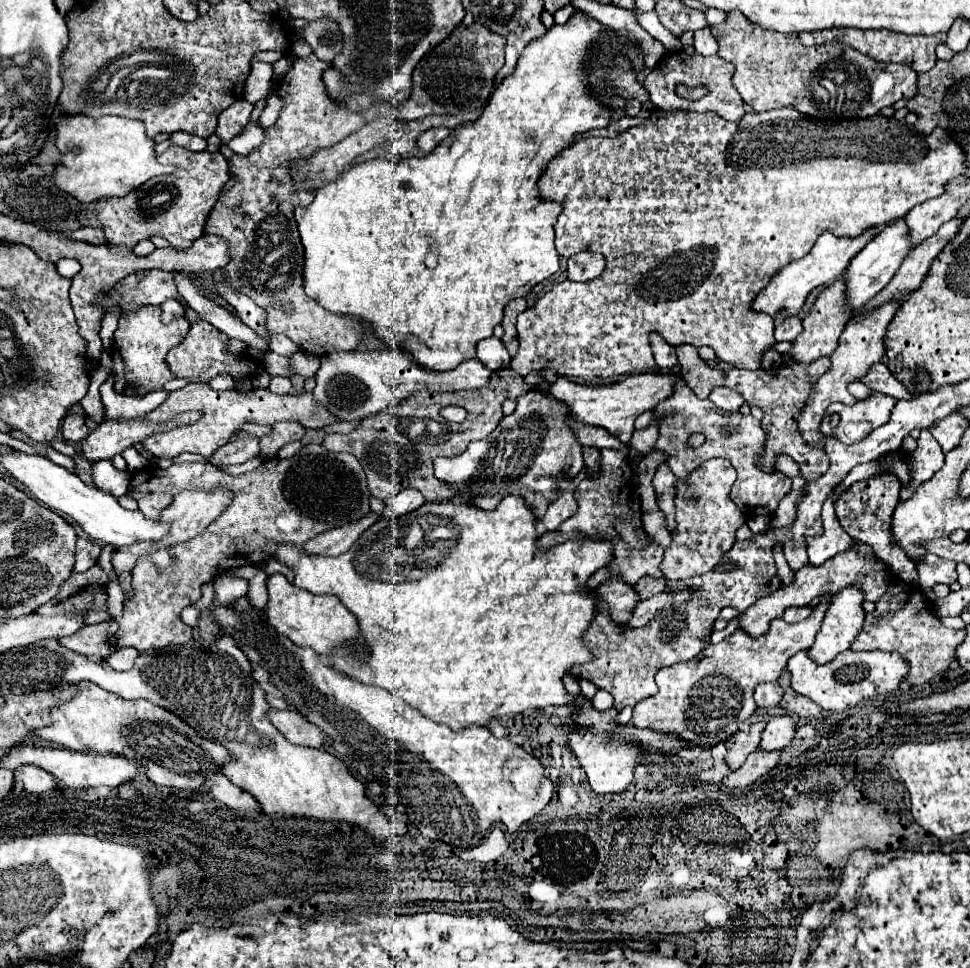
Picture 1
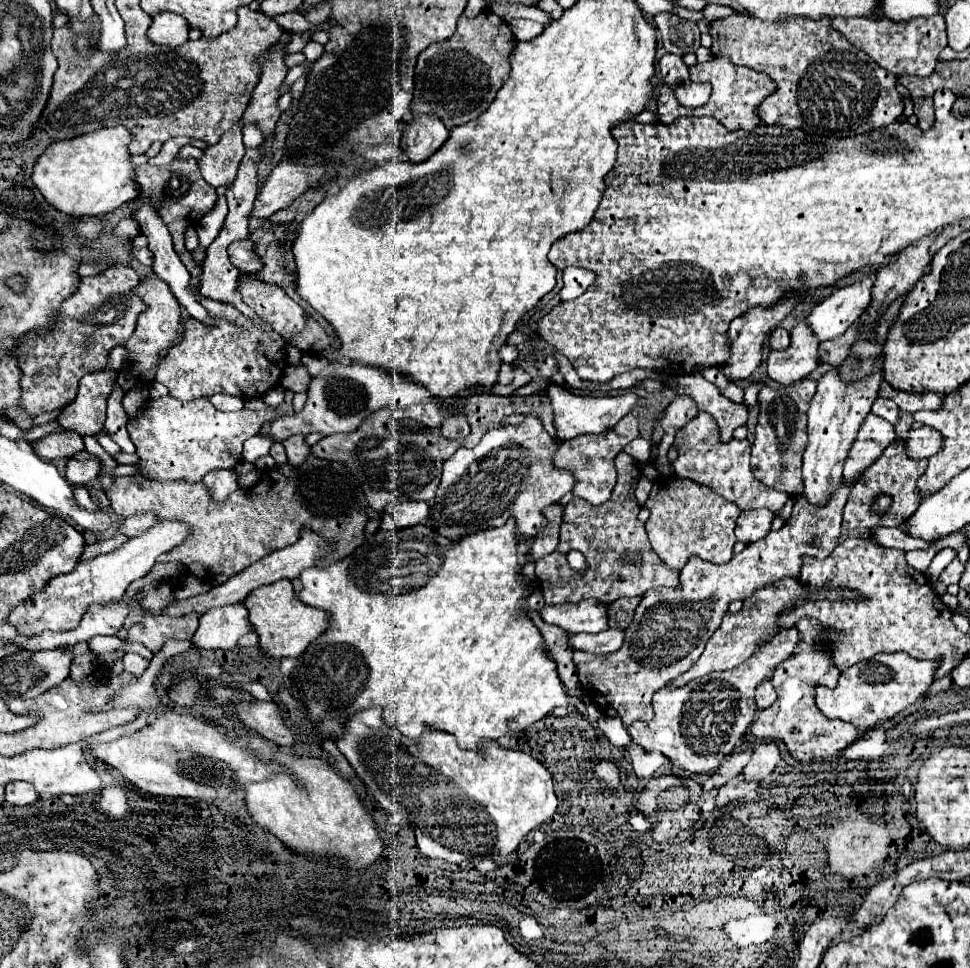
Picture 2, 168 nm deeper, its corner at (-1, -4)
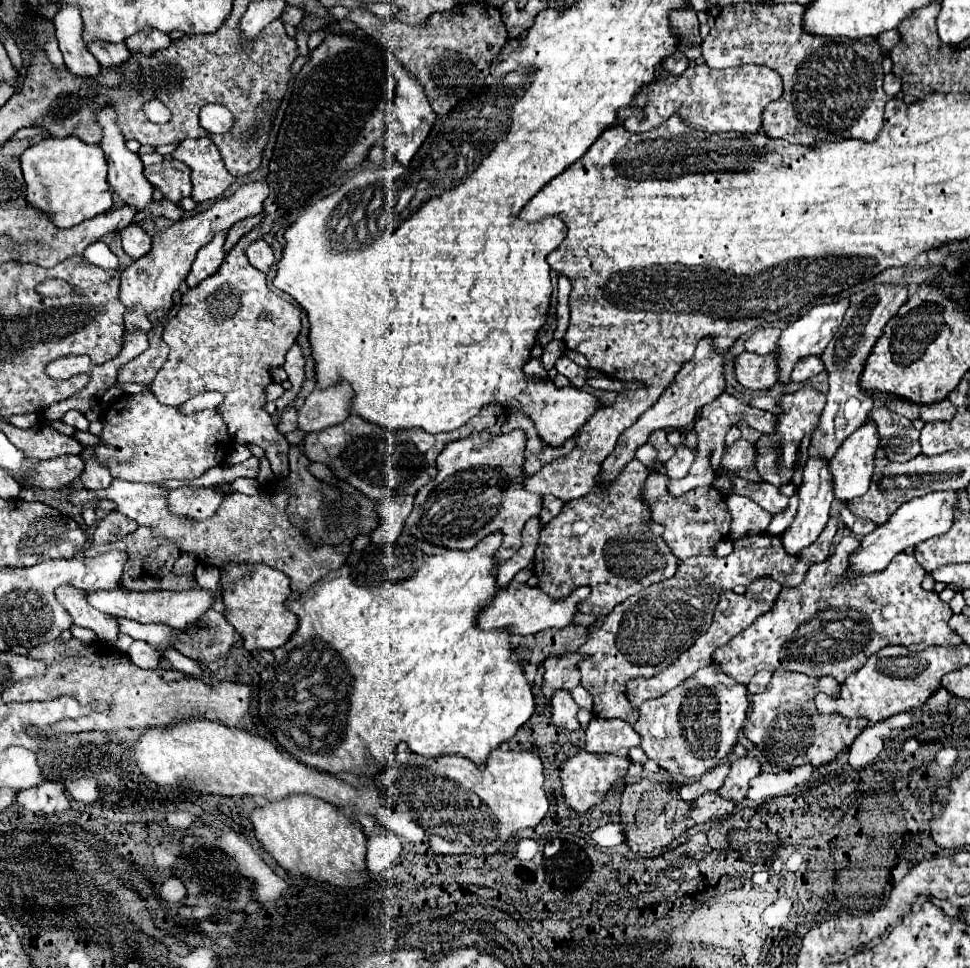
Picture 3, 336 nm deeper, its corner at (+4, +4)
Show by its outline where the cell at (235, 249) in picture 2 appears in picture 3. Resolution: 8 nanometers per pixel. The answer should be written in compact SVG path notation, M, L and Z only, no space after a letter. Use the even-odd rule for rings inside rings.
M262 239L250 243L250 245L244 249L244 253L246 253L246 257L250 259L250 263L252 263L256 269L264 271L264 273L268 273L268 269L274 265L272 249L270 249L270 245L268 245L266 241L262 241Z

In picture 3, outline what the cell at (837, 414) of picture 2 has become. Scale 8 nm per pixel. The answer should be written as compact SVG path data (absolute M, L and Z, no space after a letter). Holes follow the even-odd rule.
M810 457L806 467L804 467L804 473L802 473L802 485L798 489L798 497L800 497L800 507L798 507L798 515L794 517L794 521L790 523L790 527L784 531L782 535L782 543L784 543L784 549L792 555L798 555L804 547L812 545L818 535L822 533L826 521L828 521L828 515L830 515L830 503L834 501L834 481L832 481L832 475L830 475L830 463L822 457Z

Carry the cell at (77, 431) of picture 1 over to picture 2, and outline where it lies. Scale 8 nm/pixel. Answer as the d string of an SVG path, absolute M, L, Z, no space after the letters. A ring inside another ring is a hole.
M75 431L67 433L51 433L43 439L37 439L33 443L33 451L41 459L61 459L61 457L73 457L75 453L83 451L83 439Z

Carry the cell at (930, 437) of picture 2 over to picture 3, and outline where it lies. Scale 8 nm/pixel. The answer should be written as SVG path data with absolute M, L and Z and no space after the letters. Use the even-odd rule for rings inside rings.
M876 403L868 415L878 427L880 445L886 449L886 457L890 461L906 463L920 453L920 433L918 429L914 429L910 419L896 415L894 411L888 411L880 403Z

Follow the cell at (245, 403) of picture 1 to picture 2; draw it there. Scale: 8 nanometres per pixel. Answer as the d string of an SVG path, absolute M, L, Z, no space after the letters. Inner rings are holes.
M159 397L145 401L135 419L127 421L127 431L137 447L139 473L151 481L187 481L197 483L205 473L213 469L231 469L241 459L243 441L257 435L263 423L277 419L277 411L255 413L251 409L241 409L237 413L223 413L215 409L207 397L181 403L175 397ZM235 441L237 441L237 461L235 461Z

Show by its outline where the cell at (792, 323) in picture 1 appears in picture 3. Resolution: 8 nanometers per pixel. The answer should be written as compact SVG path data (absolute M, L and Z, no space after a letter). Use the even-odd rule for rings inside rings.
M776 327L758 329L758 331L754 331L754 333L746 339L744 347L746 347L746 351L754 351L754 353L772 353L772 351L776 349L776 345L778 345L780 333L782 333L782 331L776 329Z

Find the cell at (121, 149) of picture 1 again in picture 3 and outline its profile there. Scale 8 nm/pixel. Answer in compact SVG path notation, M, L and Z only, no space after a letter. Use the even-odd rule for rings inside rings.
M76 135L64 139L48 137L28 147L20 157L20 165L30 205L50 213L58 227L74 227L112 207L112 191L106 179L108 163L100 145L88 145Z

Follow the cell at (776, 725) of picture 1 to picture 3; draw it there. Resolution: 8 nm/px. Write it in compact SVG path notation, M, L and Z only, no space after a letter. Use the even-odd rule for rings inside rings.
M746 755L746 757L740 757L736 761L732 761L732 767L730 767L730 773L724 781L724 785L718 789L718 793L726 799L734 799L736 803L740 803L744 797L746 797L746 791L748 791L748 781L760 773L760 761Z

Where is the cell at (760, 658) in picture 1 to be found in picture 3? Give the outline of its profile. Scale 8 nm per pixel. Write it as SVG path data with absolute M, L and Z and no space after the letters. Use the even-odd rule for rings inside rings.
M722 667L698 669L692 677L662 697L640 705L640 719L634 723L642 751L670 773L698 779L730 753L748 713L748 689L736 683Z

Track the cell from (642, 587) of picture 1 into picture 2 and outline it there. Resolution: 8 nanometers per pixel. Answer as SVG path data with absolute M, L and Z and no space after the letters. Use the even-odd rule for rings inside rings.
M625 597L625 599L619 599L615 603L611 603L607 609L607 615L609 615L609 627L613 629L625 629L631 619L633 619L633 613L635 613L635 607L639 605L639 599L635 597Z

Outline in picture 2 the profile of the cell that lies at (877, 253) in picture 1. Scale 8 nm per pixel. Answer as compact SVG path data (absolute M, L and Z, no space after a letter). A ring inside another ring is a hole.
M871 273L861 283L835 291L807 315L805 321L821 343L843 335L859 319L863 309L871 303L873 281L875 275Z

